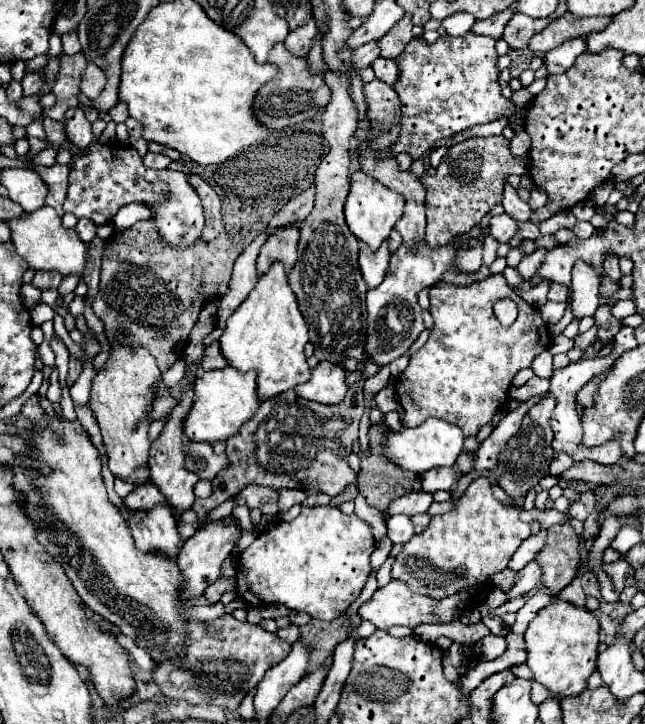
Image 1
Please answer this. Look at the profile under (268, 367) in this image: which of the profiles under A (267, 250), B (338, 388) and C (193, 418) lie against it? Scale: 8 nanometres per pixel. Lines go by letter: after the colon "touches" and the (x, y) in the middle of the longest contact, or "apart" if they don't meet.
A: touches (273, 263)
B: touches (306, 381)
C: touches (255, 380)

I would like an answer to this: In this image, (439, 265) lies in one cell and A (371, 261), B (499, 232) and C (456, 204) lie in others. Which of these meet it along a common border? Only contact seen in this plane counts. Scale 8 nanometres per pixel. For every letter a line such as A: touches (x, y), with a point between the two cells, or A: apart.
A: touches (385, 275)
B: apart
C: touches (435, 246)

